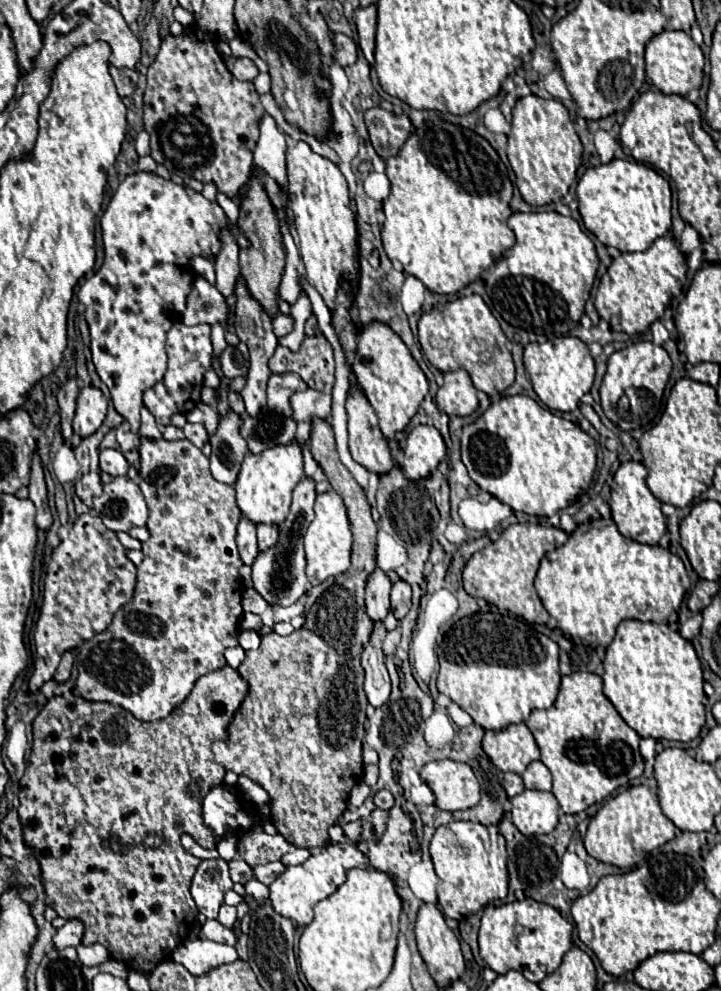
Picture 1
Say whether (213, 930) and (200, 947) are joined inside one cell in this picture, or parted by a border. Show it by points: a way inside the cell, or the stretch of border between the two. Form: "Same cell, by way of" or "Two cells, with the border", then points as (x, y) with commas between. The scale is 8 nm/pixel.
Two cells, with the border (199, 935), (208, 938), (209, 940), (213, 940), (213, 942), (228, 944), (229, 946), (235, 947)

